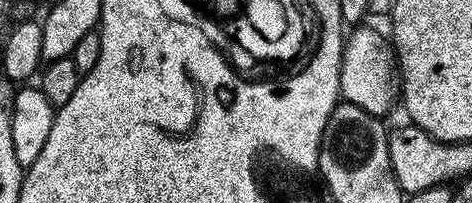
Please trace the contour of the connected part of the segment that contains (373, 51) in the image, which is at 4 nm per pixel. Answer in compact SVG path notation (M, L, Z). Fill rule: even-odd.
M360 25L353 28L343 42L341 61L341 98L347 103L360 107L377 117L384 117L396 99L396 77L394 59L383 37L374 29Z

